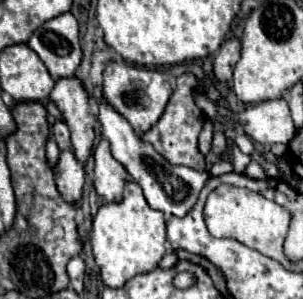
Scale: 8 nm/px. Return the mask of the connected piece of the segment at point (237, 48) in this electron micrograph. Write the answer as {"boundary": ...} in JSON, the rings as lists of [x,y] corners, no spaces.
{"boundary":[[[227,38],[221,44],[221,48],[213,60],[215,76],[221,82],[227,82],[233,76],[233,68],[235,68],[239,58],[241,58],[241,40],[239,38]]]}

